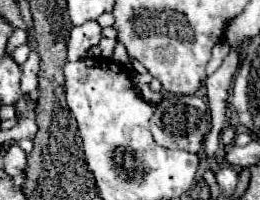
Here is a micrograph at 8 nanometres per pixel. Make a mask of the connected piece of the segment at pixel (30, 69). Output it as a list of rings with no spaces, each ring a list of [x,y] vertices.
[[[35,50],[29,52],[29,58],[21,68],[21,90],[25,94],[35,94],[37,92],[37,70],[39,70],[39,54]]]

